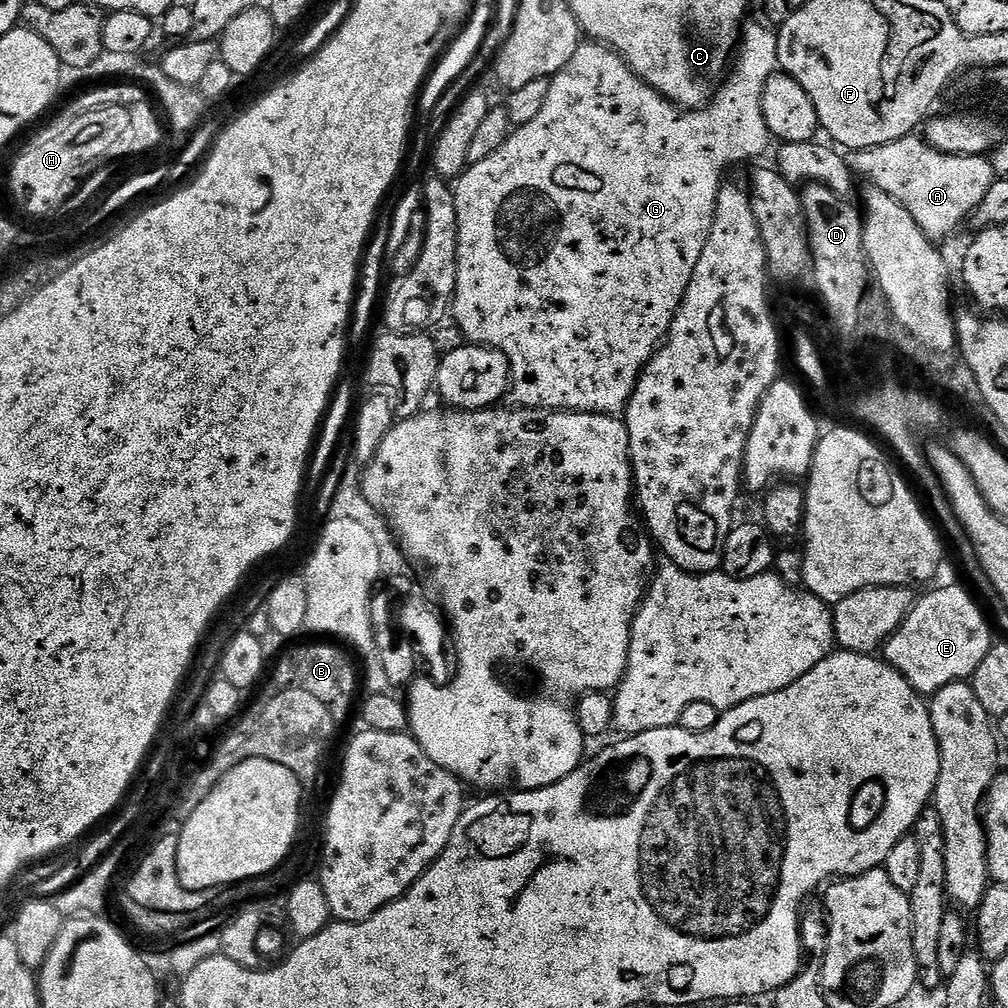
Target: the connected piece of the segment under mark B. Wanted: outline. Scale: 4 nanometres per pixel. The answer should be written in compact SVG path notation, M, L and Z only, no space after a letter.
M335 643L304 644L301 648L292 648L276 664L272 672L273 693L285 692L291 688L306 690L322 702L338 722L344 722L352 708L352 699L356 696L356 668L348 661L344 652L335 648Z

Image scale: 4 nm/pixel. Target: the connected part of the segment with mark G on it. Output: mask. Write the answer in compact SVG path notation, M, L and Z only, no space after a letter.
M581 42L574 58L562 66L562 70L550 79L550 94L542 111L530 122L519 125L511 138L504 143L502 150L490 154L482 162L471 165L472 180L476 184L504 184L508 192L520 188L520 172L524 184L532 188L532 212L508 212L504 204L480 204L476 212L467 212L464 206L457 207L458 214L458 274L456 275L456 294L450 305L451 315L456 315L456 324L464 331L465 341L497 348L509 359L511 368L510 400L522 408L550 408L562 412L600 412L604 416L620 414L627 409L628 400L640 372L648 364L649 358L664 343L670 326L682 306L682 298L694 278L694 266L706 250L706 238L714 222L716 199L720 185L725 179L724 171L731 164L744 166L746 149L759 151L760 134L769 133L766 118L763 117L763 92L767 79L777 71L778 61L774 53L766 48L750 48L752 64L744 70L744 60L737 55L734 67L727 73L715 100L706 108L681 110L676 104L659 96L642 78L638 78L628 63L606 44Z

